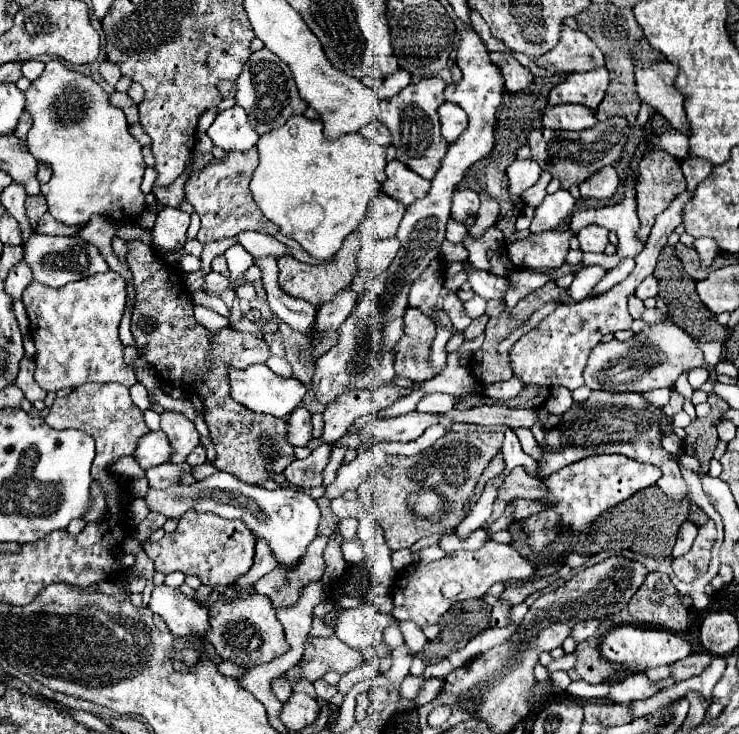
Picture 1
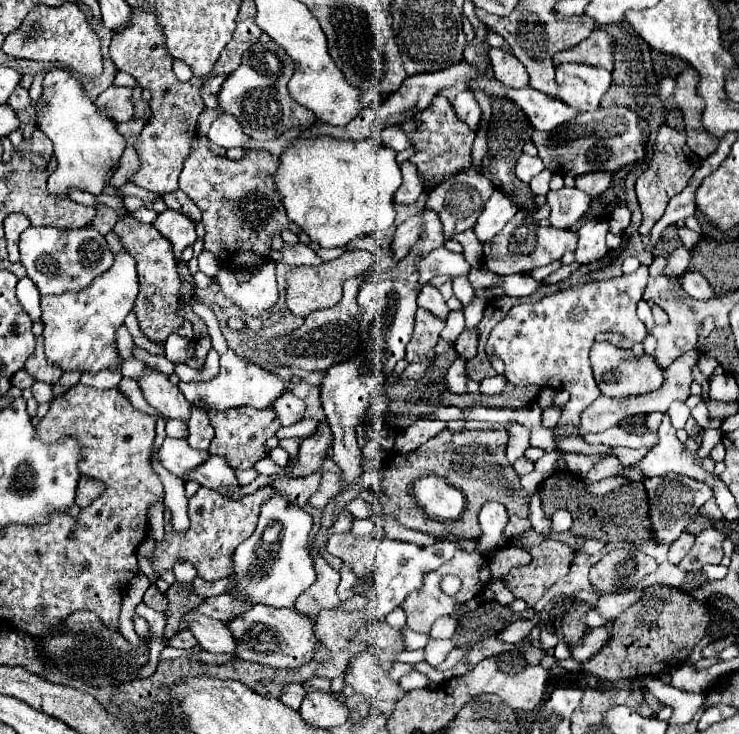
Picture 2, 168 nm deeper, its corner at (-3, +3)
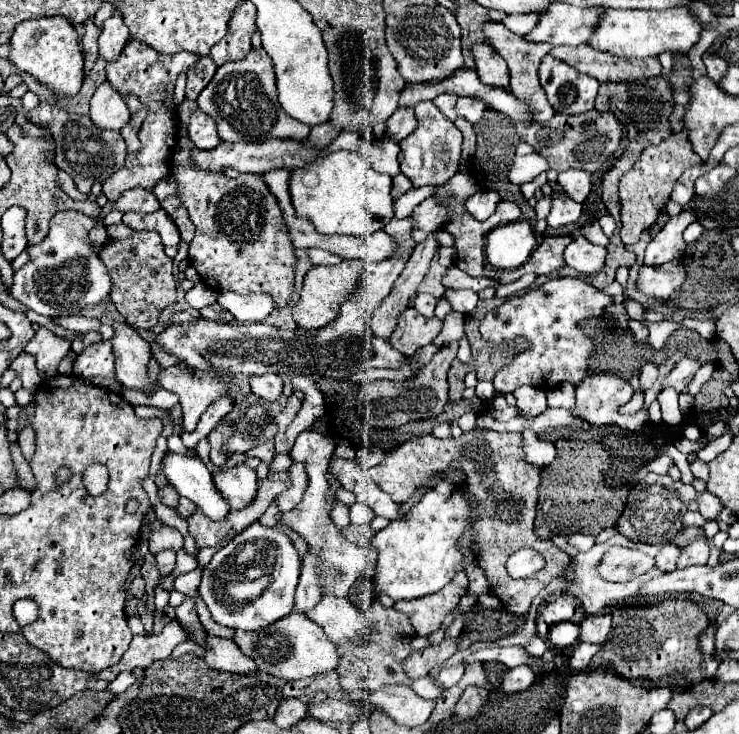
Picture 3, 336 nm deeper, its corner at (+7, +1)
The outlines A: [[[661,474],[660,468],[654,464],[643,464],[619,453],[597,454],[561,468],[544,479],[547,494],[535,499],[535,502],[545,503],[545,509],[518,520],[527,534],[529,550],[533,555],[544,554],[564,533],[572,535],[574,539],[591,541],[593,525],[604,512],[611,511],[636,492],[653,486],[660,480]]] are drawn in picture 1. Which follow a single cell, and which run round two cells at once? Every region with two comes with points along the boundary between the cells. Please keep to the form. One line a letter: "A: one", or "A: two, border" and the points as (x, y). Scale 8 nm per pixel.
A: one

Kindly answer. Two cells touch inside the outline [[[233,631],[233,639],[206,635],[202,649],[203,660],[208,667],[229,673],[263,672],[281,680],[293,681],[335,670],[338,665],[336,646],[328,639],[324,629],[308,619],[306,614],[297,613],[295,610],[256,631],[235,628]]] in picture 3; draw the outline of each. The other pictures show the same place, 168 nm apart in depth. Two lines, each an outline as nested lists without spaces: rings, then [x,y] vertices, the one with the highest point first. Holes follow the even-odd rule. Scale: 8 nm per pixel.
[[[291,613],[279,621],[265,625],[256,631],[235,629],[233,641],[246,658],[252,659],[257,667],[257,672],[268,673],[281,680],[293,681],[313,677],[330,670],[335,670],[338,665],[336,646],[324,629],[306,617],[306,614]]]
[[[206,635],[202,649],[203,660],[212,669],[229,673],[257,673],[257,667],[252,659],[243,655],[233,639]]]

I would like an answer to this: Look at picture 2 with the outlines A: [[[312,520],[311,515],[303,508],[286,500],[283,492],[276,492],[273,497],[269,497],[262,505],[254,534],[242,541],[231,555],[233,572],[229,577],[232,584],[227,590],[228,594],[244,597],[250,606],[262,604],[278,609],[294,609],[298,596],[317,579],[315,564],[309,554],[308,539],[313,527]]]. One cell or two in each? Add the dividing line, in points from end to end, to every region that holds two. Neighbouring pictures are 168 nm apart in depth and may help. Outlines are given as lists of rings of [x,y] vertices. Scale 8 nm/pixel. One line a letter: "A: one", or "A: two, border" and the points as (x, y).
A: one

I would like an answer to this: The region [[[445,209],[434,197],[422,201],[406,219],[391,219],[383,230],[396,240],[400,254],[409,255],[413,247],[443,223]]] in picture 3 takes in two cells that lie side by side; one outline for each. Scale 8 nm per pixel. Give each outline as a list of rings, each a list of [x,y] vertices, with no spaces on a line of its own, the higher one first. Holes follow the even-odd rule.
[[[431,196],[414,208],[410,218],[412,240],[418,244],[443,223],[445,209]]]
[[[411,218],[406,219],[391,219],[383,230],[386,234],[390,235],[396,240],[397,247],[399,247],[400,254],[404,251],[409,255],[413,251],[413,247],[417,244],[412,240],[411,236]]]

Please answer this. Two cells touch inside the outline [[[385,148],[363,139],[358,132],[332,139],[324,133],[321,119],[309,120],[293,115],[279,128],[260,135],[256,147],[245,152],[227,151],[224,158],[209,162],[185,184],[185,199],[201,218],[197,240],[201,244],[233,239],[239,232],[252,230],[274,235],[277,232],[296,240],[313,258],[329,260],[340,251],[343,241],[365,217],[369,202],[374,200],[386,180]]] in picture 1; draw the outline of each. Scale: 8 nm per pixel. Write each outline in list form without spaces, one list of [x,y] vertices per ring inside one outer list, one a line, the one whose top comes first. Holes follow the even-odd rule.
[[[293,115],[279,128],[260,135],[256,148],[258,166],[253,171],[250,190],[263,215],[278,226],[278,232],[301,244],[309,256],[319,260],[334,258],[347,235],[366,218],[369,202],[382,189],[386,180],[386,147],[363,139],[359,131],[332,139],[324,133],[321,119],[309,120],[303,115]]]
[[[252,147],[245,152],[227,151],[224,158],[216,158],[209,162],[199,173],[195,173],[185,184],[185,199],[191,203],[195,212],[201,218],[201,228],[197,240],[201,244],[233,239],[239,232],[252,230],[262,234],[274,235],[278,226],[272,224],[255,203],[250,190],[250,181],[253,171],[258,166],[258,150]]]

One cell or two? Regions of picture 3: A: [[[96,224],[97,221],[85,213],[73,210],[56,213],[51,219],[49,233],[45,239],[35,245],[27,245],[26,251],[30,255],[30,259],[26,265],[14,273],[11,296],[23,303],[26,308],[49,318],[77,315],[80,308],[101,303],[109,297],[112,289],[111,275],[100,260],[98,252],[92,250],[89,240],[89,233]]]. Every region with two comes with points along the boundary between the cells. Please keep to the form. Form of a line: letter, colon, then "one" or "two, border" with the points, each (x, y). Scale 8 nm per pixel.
A: one

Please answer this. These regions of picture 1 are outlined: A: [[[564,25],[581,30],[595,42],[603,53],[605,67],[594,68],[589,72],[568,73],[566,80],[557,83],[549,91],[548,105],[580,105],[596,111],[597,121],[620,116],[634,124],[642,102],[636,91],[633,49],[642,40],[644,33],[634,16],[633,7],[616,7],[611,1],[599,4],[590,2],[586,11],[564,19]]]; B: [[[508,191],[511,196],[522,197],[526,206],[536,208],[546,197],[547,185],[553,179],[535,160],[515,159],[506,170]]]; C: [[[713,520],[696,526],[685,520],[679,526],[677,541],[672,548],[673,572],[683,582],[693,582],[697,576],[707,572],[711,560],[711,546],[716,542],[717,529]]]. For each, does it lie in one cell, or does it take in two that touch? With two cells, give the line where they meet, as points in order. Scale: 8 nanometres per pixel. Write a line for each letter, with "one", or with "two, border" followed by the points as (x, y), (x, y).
A: two, border (606, 67), (609, 83), (601, 102), (596, 107), (596, 111)
B: two, border (544, 171), (533, 183), (522, 196)
C: two, border (698, 527), (697, 533), (687, 551), (674, 558)

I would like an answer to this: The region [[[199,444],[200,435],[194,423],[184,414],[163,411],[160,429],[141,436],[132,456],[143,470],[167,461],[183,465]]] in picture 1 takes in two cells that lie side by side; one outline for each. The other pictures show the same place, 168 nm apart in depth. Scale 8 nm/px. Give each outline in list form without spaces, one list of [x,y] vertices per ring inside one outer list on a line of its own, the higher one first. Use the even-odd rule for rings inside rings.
[[[163,411],[160,414],[160,429],[167,435],[172,453],[169,463],[183,465],[187,456],[200,444],[200,435],[194,423],[184,414]]]
[[[157,429],[139,438],[132,456],[143,470],[148,470],[148,468],[166,463],[171,453],[172,449],[167,435],[161,429]]]

